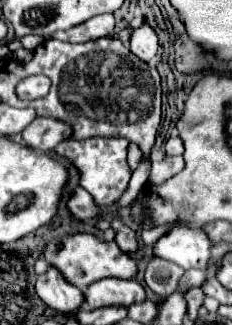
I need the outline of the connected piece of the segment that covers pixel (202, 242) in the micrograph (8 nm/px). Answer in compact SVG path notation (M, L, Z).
M173 228L167 236L161 236L155 242L153 254L169 262L175 262L185 270L207 270L211 260L211 248L213 242L203 230Z

